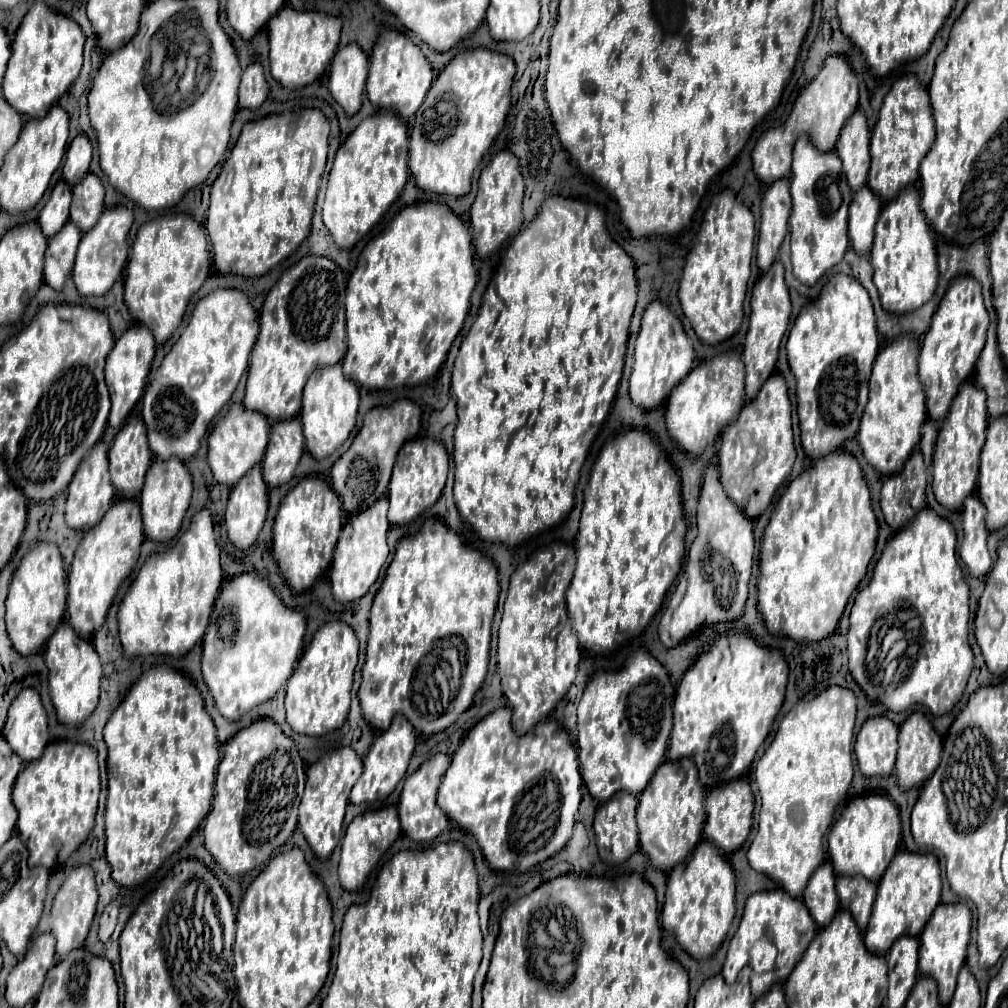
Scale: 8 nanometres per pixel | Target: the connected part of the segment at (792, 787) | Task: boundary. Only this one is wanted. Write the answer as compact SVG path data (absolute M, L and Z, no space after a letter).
M829 686L823 694L807 702L795 704L779 724L773 742L765 748L755 764L755 782L761 796L759 832L749 848L749 864L753 870L767 874L779 882L791 896L799 898L813 870L823 862L823 836L833 820L837 804L847 796L853 780L853 742L855 726L855 694L843 686Z

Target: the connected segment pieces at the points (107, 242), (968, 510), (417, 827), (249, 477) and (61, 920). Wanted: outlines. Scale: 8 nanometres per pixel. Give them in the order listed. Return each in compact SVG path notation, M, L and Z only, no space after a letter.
M113 206L105 208L103 214L99 216L99 222L83 234L79 248L77 248L77 258L75 258L75 268L73 268L73 280L83 296L101 296L105 294L113 282L123 274L127 256L129 256L129 230L133 224L133 212L125 206Z
M971 494L963 504L963 544L961 544L961 560L967 564L973 576L985 576L993 564L987 550L987 510L977 494Z
M437 752L433 758L423 762L403 784L401 798L399 798L399 818L401 818L401 830L415 842L429 842L435 836L439 836L447 828L447 816L445 812L435 804L437 788L443 776L443 770L449 766L449 756L443 752Z
M263 466L251 468L235 486L229 496L225 510L225 528L229 540L237 548L249 548L265 522L267 516L267 494L269 488L263 482Z
M81 864L81 866L71 868L71 872L67 874L65 882L61 884L61 888L53 900L53 908L51 908L51 920L53 920L51 932L57 940L57 946L55 946L57 960L63 960L73 948L83 946L83 942L89 934L93 916L95 916L97 898L99 898L99 894L97 894L97 886L95 886L95 872L91 870L91 866Z

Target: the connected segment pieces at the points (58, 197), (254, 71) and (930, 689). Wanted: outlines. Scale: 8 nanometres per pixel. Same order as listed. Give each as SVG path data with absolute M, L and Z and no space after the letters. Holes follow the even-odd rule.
M59 180L53 186L49 200L39 214L39 224L45 236L53 236L61 230L61 226L69 218L69 204L71 204L71 186L65 180Z
M259 62L249 64L243 70L241 86L239 86L239 108L259 108L269 96L269 84L263 74L263 66Z
M931 508L919 510L915 522L909 522L887 540L881 558L873 568L869 584L857 594L849 616L849 670L859 686L885 704L893 712L903 712L913 704L927 706L935 716L949 712L961 698L969 674L973 670L973 652L969 646L969 586L955 556L957 534L951 522L935 514ZM893 606L917 608L923 622L923 644L915 650L915 658L903 666L899 662L889 684L873 686L865 666L865 650L869 630ZM897 684L897 686L895 686ZM887 686L887 688L885 688Z

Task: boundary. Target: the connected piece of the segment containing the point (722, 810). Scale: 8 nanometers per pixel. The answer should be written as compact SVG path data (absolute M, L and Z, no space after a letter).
M735 778L709 792L705 800L703 832L723 854L731 854L747 840L753 824L753 792L747 778Z

